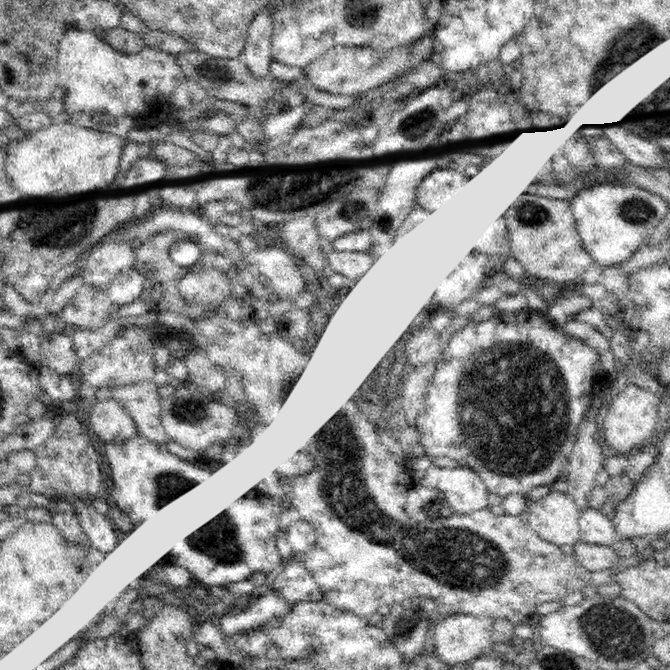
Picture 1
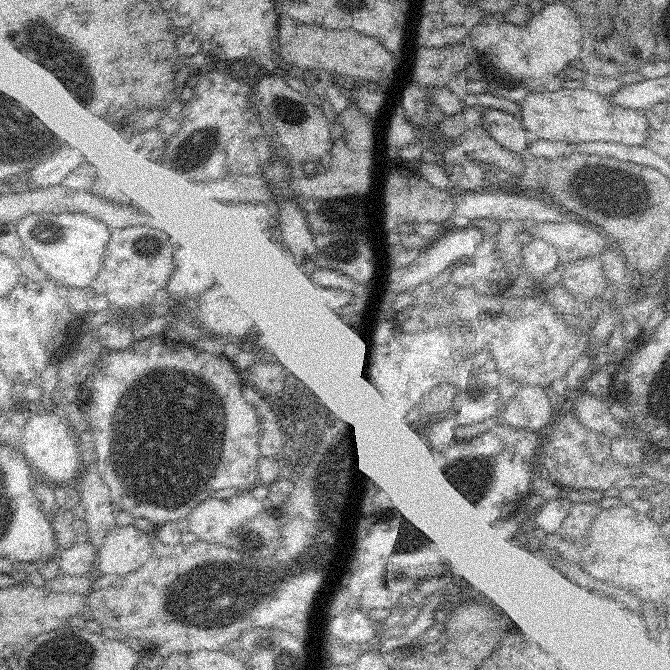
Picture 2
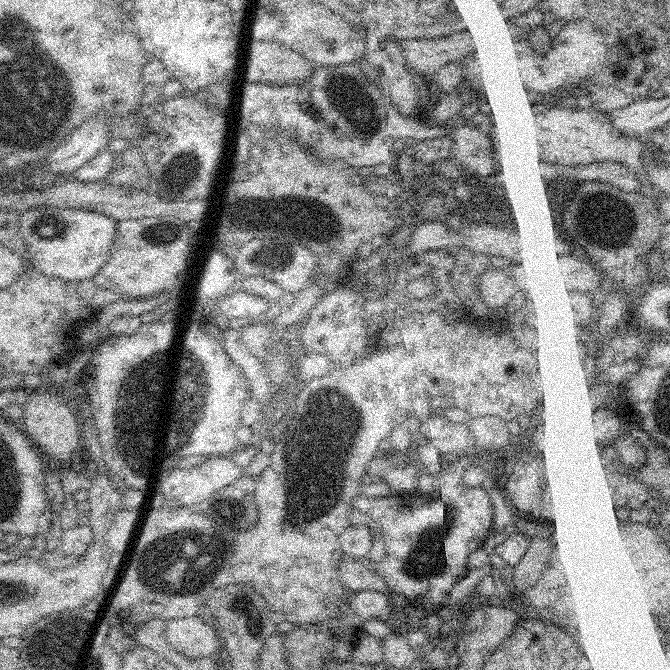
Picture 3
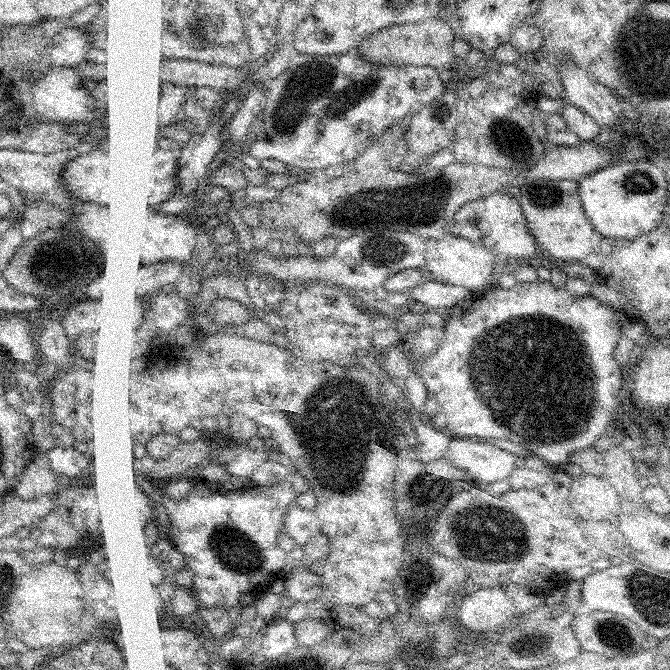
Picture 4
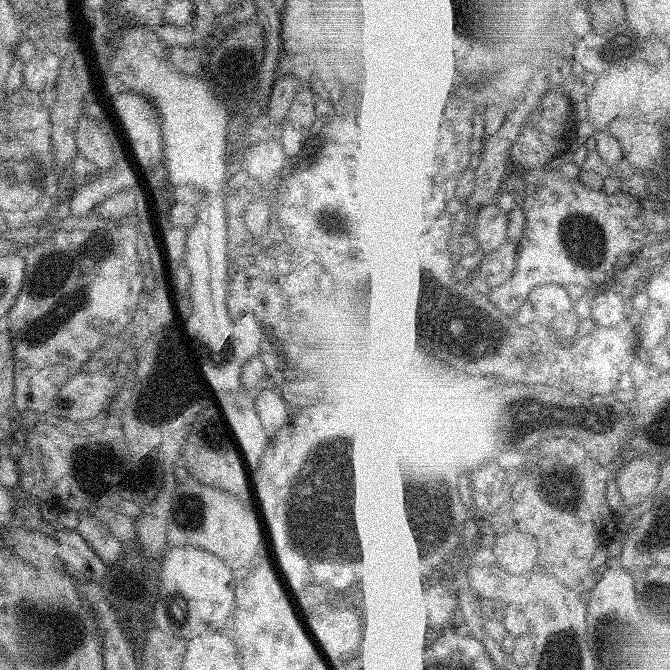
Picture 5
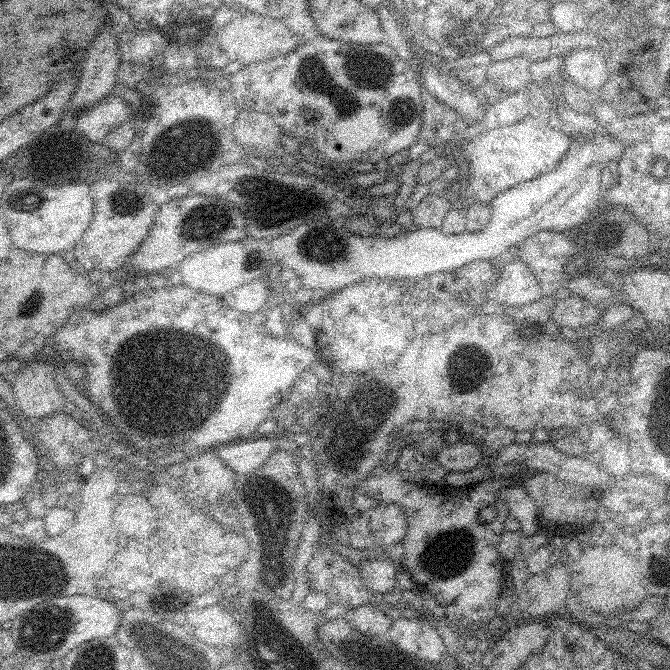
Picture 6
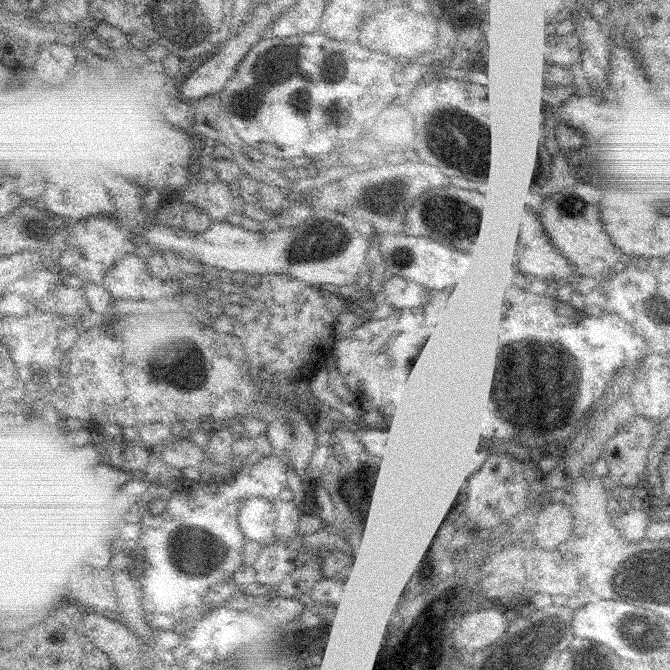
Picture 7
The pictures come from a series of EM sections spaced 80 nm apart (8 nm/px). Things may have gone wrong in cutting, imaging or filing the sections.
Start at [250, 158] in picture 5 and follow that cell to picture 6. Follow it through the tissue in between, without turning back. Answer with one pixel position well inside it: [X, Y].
[517, 286]

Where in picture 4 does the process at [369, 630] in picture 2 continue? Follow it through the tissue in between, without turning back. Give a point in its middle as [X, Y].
[300, 585]

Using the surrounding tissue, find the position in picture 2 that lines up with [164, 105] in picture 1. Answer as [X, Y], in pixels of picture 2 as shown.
[485, 65]

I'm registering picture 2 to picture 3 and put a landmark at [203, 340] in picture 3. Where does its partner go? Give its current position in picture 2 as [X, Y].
[226, 376]

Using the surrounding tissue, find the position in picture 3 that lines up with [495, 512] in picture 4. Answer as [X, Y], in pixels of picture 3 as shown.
[168, 542]

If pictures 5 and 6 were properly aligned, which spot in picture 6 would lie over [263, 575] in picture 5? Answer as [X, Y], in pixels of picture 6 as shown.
[73, 282]

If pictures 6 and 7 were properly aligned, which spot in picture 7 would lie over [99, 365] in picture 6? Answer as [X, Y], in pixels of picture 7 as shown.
[595, 371]

